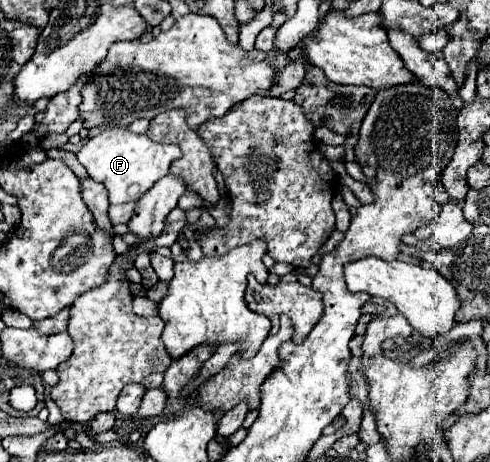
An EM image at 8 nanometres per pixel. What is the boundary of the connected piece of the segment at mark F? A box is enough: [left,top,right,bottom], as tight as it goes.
[76,125,180,203]

